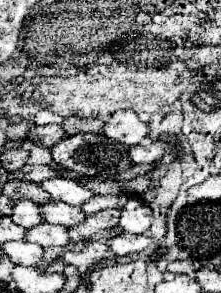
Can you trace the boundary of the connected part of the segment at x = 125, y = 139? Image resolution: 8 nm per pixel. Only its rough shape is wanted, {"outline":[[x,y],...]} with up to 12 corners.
{"outline":[[132,110],[114,112],[102,134],[136,146],[148,136]]}

